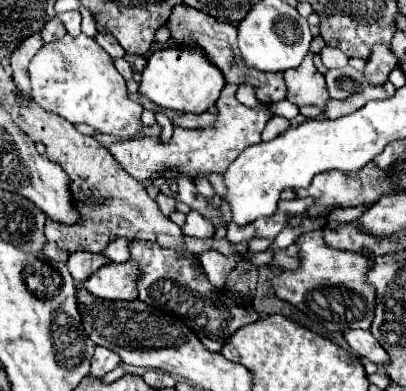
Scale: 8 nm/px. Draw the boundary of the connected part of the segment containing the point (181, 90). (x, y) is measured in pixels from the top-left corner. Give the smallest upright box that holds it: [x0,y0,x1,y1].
[139,49,225,113]

